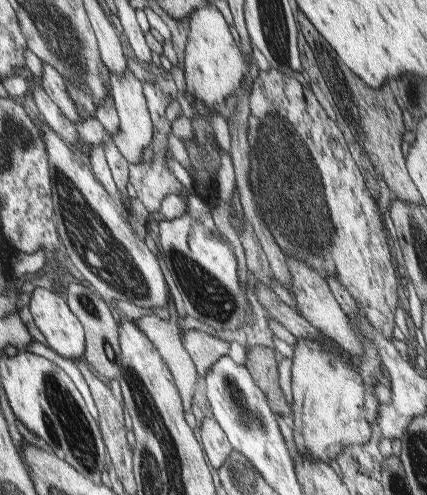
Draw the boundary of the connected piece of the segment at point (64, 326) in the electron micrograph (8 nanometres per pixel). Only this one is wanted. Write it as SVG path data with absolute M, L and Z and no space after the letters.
M35 288L29 296L31 318L47 346L67 360L82 360L84 332L81 323L58 294Z

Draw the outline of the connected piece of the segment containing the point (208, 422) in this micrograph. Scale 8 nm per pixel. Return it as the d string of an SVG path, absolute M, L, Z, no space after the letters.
M202 417L199 426L199 436L204 447L205 458L209 461L209 466L217 470L229 456L232 446L213 417Z

